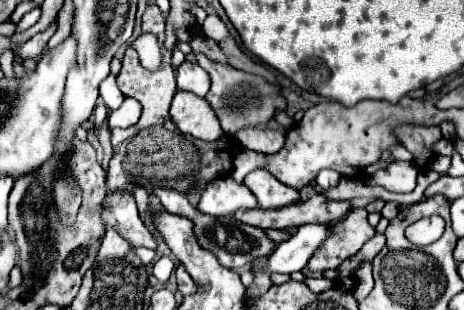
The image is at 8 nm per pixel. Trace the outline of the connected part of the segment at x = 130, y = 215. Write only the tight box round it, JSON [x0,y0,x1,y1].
[103,192,157,250]

